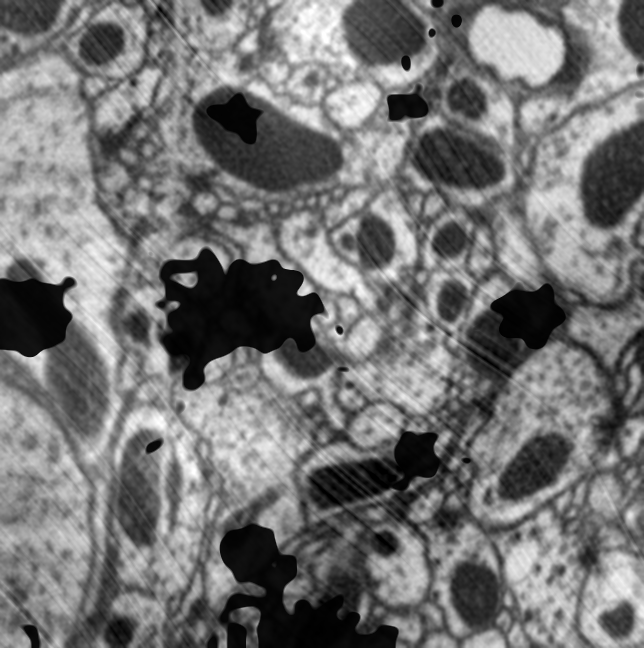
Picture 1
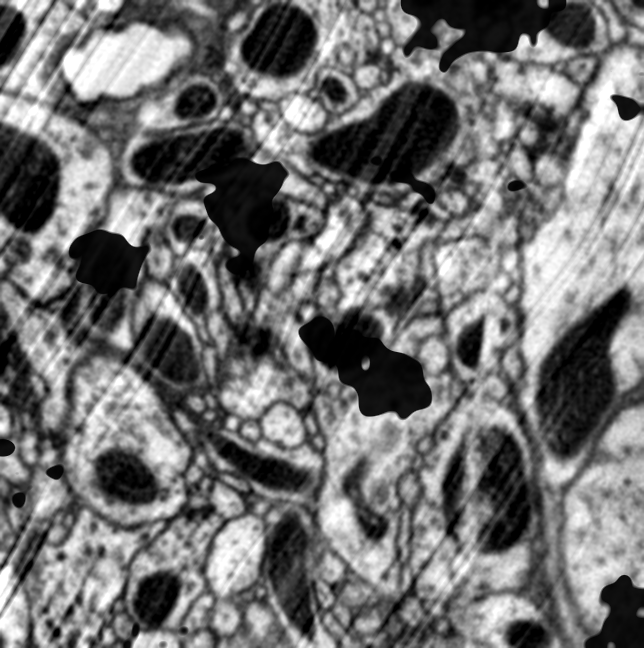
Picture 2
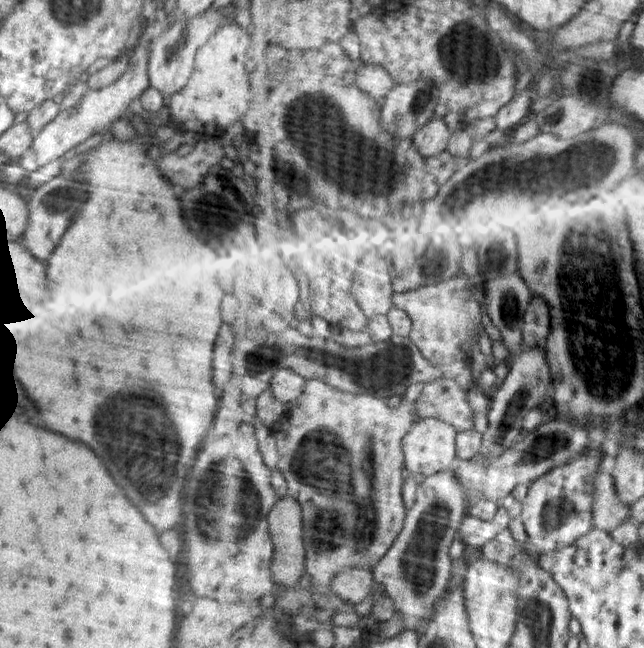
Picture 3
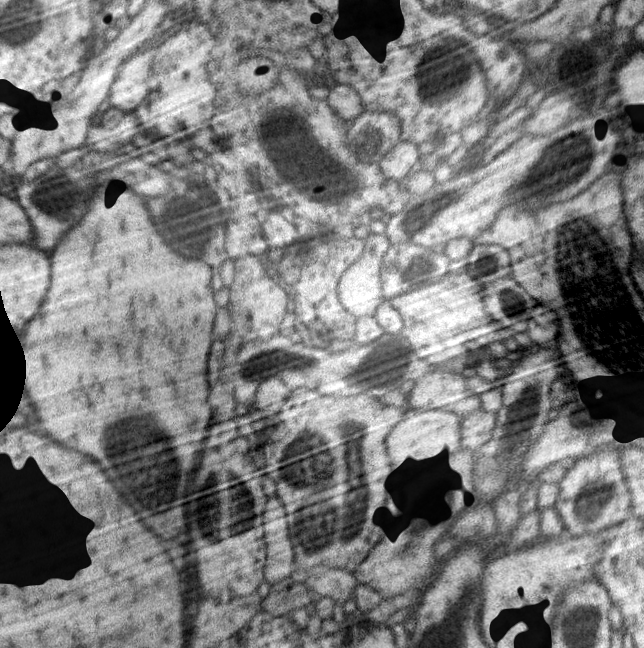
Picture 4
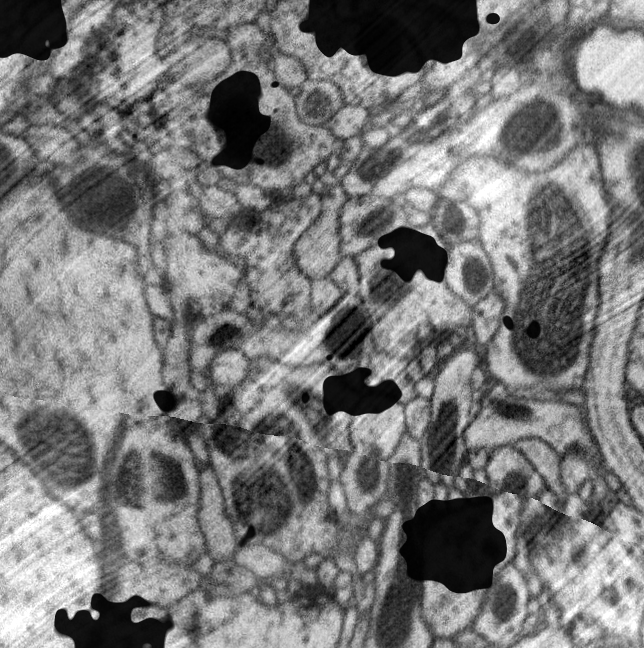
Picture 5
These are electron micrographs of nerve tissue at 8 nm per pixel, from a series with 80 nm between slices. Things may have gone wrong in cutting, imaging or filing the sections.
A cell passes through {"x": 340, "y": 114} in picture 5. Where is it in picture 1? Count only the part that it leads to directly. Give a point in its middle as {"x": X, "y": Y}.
{"x": 350, "y": 105}

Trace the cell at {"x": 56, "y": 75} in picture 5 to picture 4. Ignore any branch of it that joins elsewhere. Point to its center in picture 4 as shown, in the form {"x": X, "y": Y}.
{"x": 127, "y": 89}

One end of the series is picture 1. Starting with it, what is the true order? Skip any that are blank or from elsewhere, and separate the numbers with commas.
1, 2, 3, 4, 5

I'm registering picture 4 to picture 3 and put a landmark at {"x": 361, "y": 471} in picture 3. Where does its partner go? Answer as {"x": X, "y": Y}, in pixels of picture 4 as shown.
{"x": 344, "y": 472}

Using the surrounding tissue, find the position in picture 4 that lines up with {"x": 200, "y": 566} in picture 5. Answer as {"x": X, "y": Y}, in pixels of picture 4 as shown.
{"x": 262, "y": 586}

